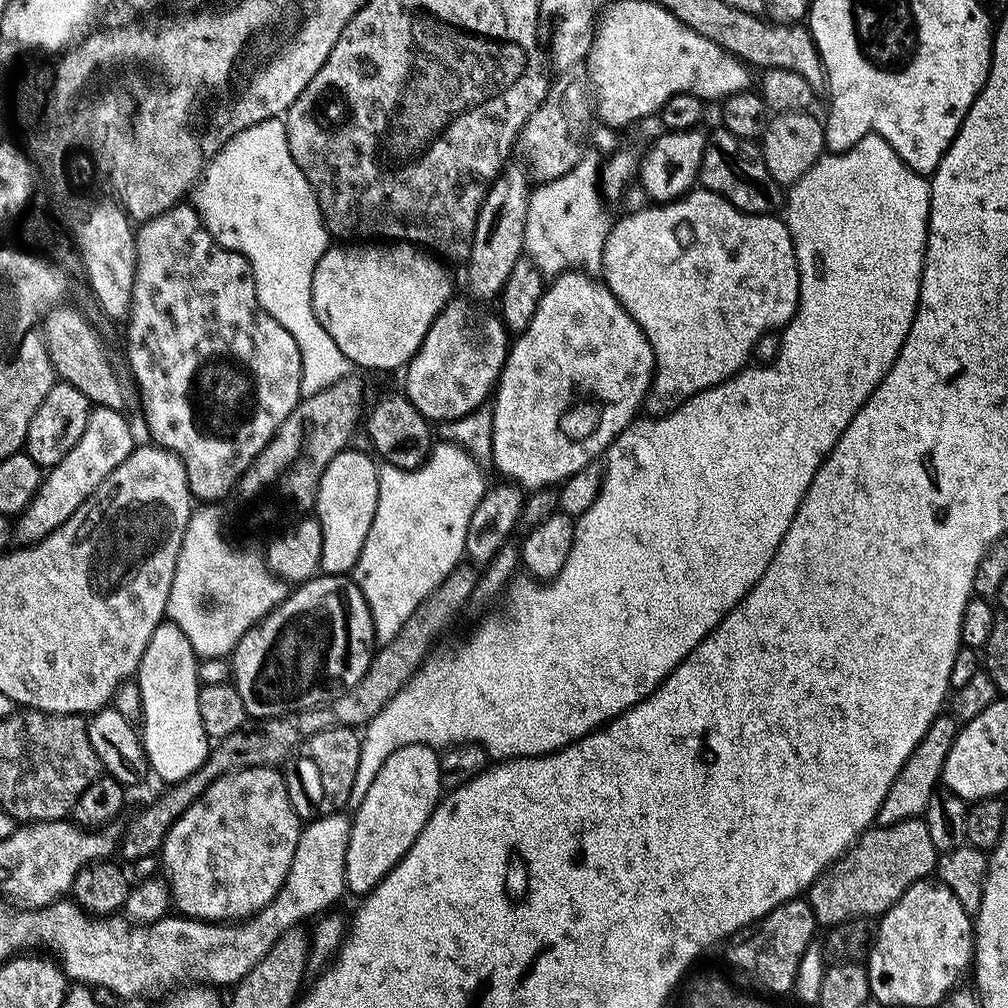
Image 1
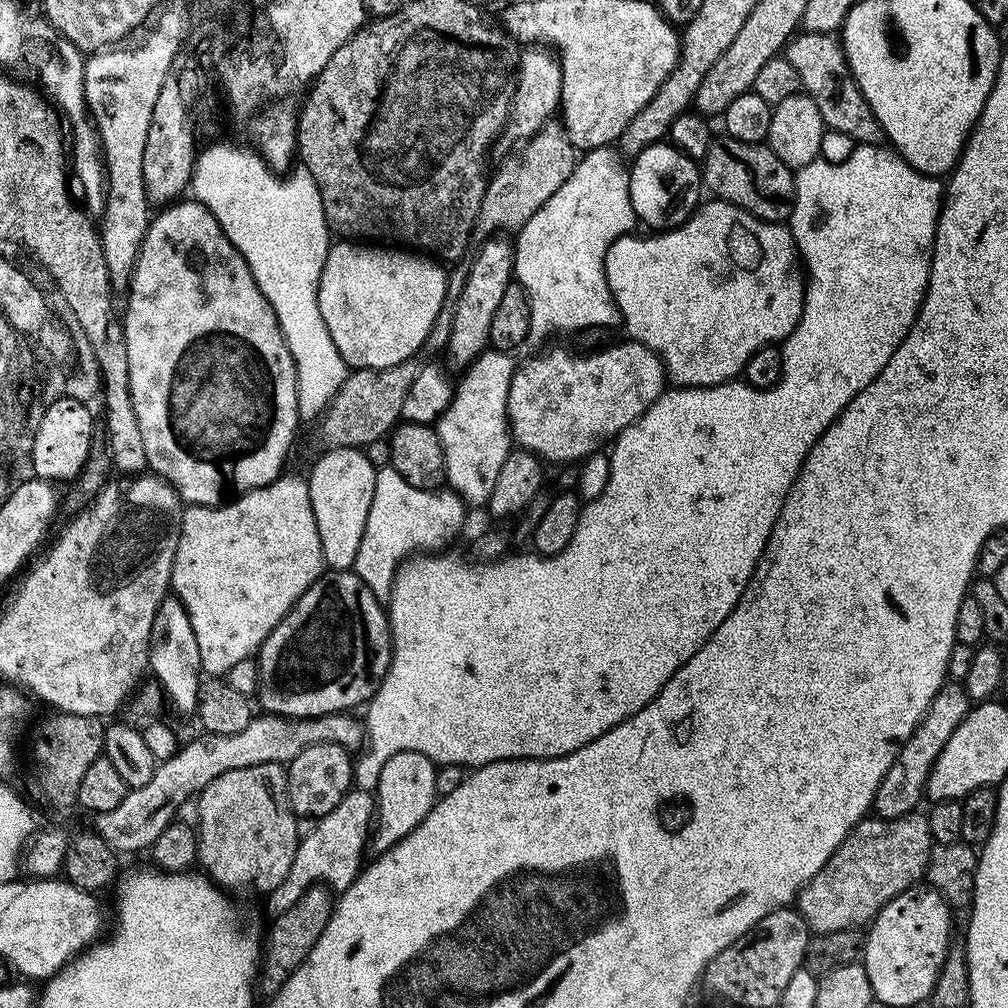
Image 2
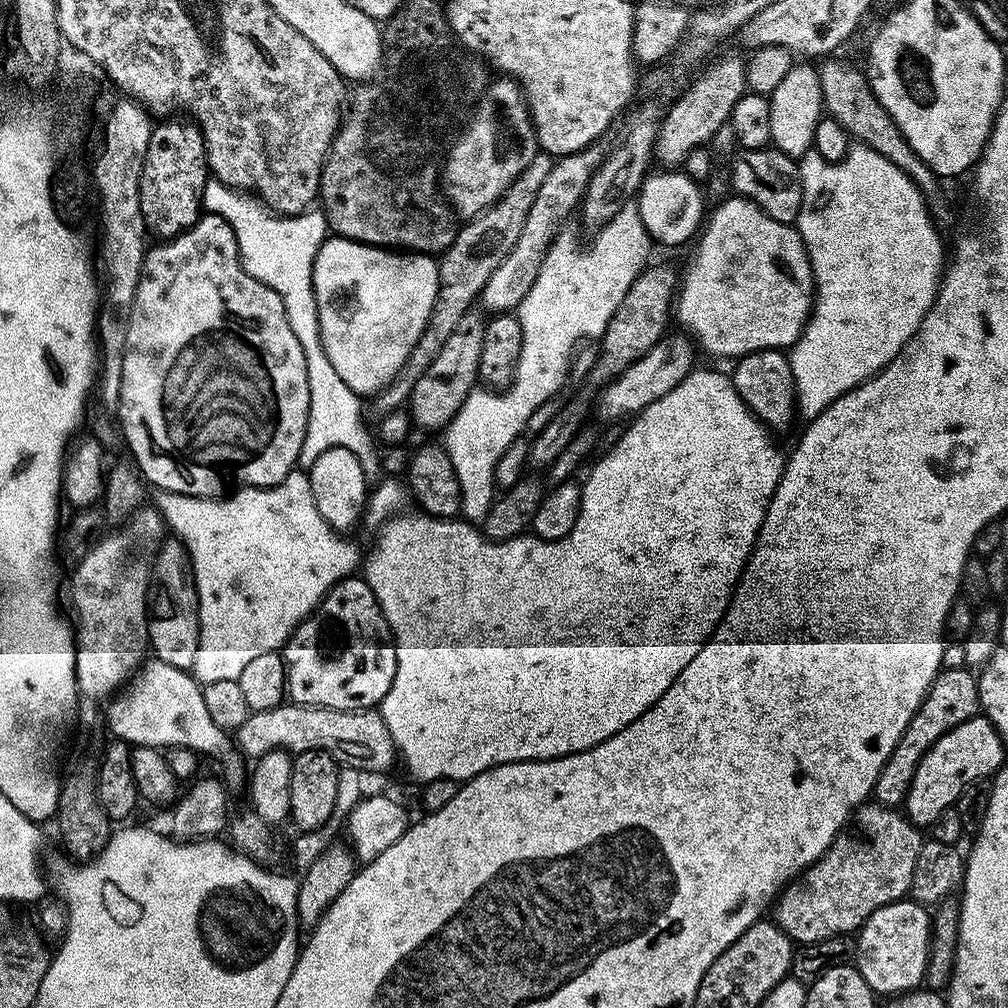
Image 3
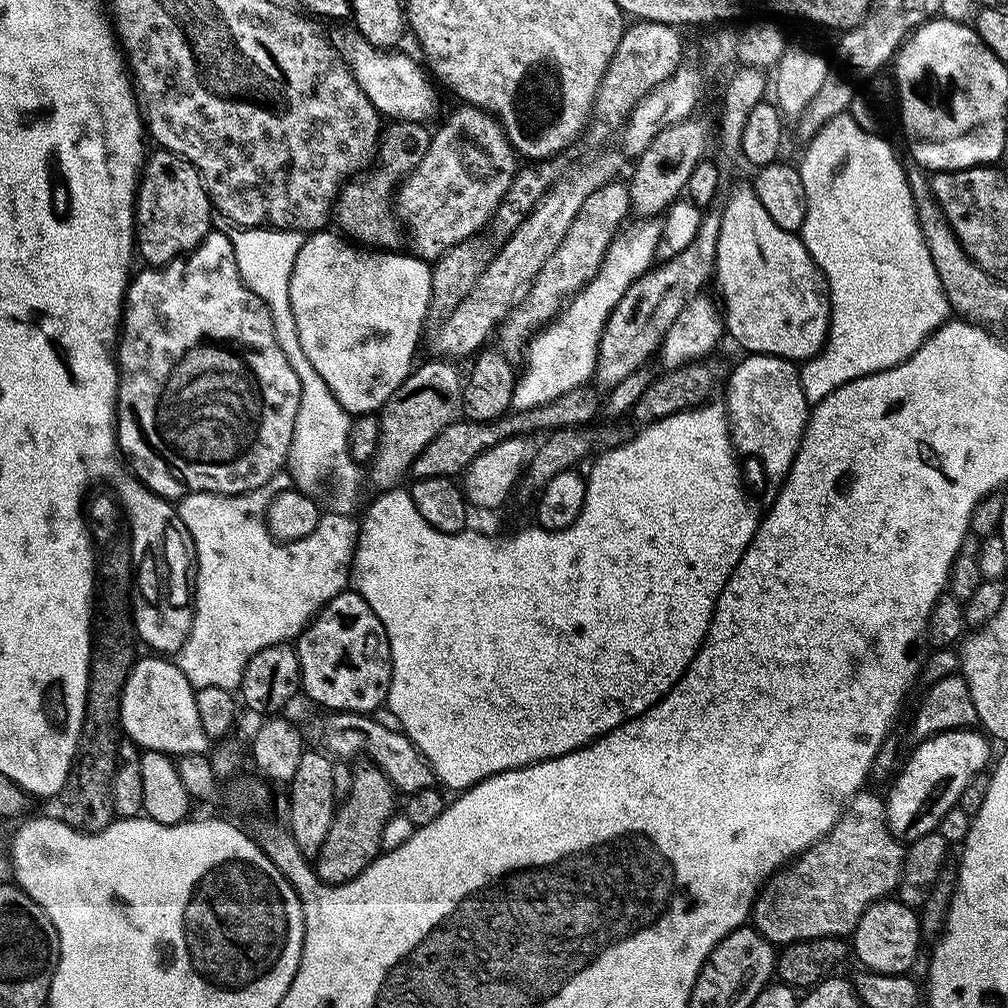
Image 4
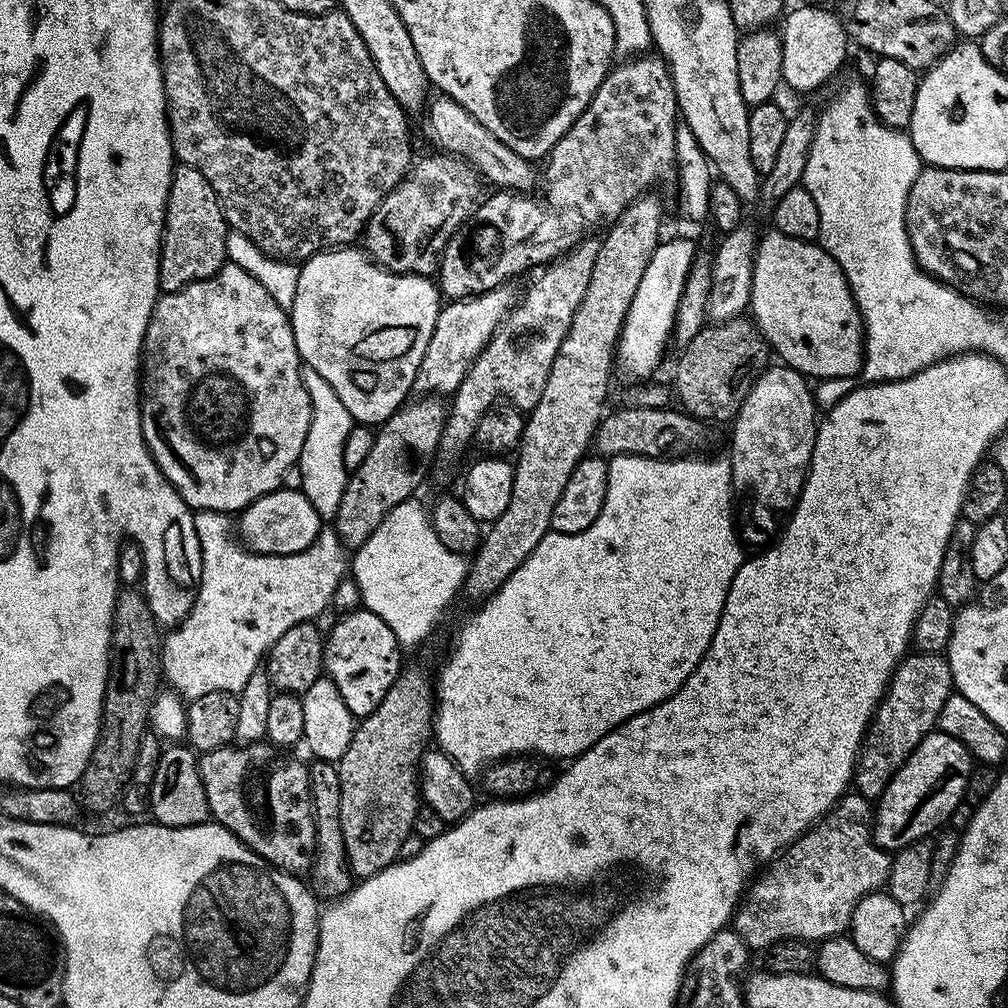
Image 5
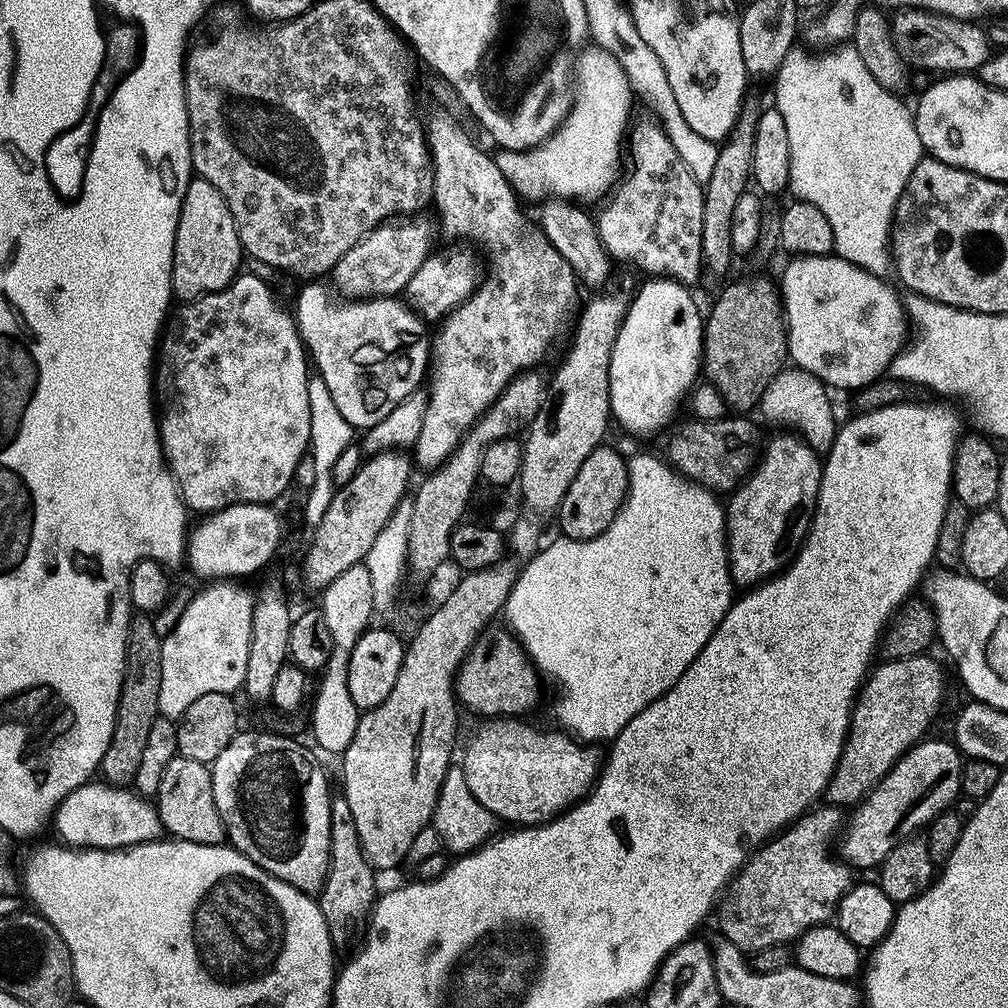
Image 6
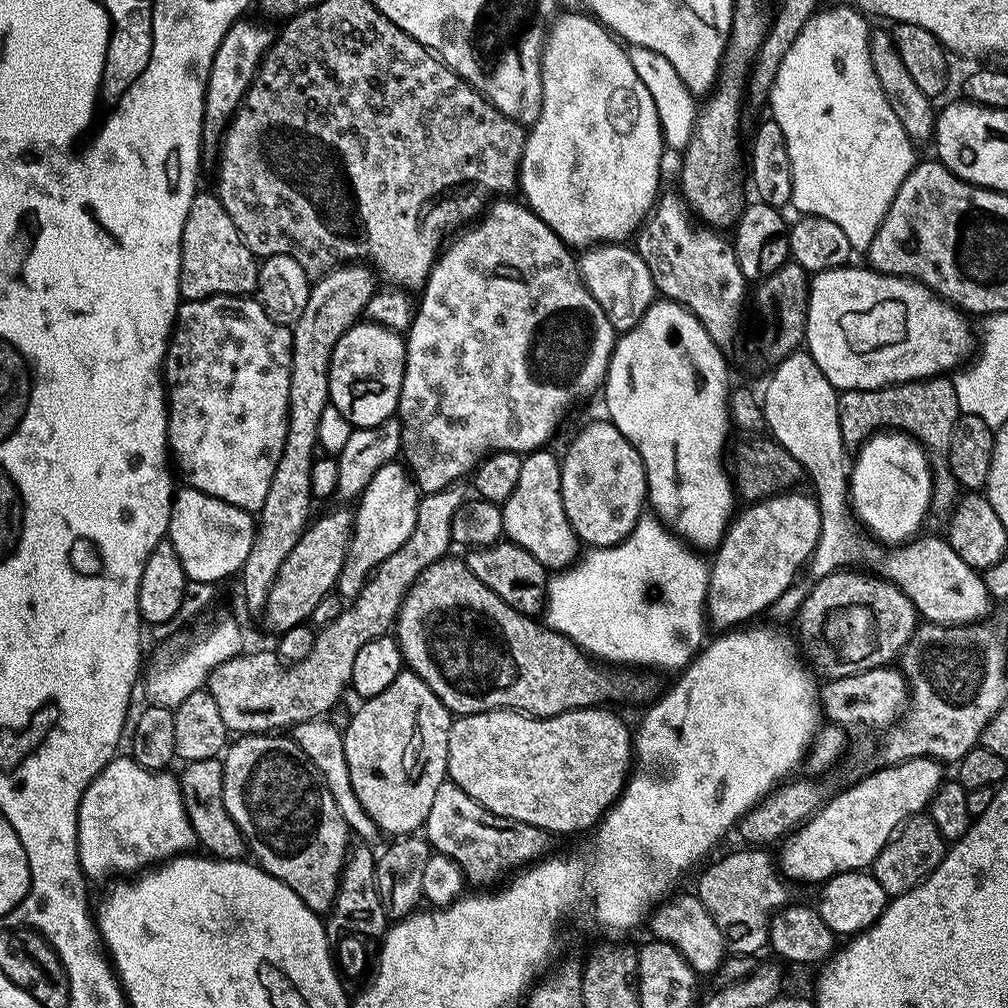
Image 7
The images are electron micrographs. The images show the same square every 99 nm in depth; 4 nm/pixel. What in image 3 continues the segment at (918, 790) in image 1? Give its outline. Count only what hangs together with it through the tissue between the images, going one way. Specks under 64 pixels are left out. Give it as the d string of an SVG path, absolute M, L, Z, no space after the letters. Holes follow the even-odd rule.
M941 667L922 706L918 706L914 718L910 718L910 726L902 730L902 738L898 738L898 746L894 746L890 758L878 774L876 784L872 788L875 803L882 804L885 808L903 805L914 781L915 770L922 762L923 756L948 731L954 731L956 726L962 726L962 722L978 715L981 715L981 710L980 682L977 673L968 667L960 669Z

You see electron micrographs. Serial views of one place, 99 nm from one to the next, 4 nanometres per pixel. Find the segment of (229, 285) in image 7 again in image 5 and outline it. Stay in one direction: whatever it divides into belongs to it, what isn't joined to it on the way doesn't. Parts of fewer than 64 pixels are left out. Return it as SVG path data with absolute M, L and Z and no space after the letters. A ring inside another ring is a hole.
M180 166L173 171L172 185L168 190L168 208L164 211L164 235L160 238L160 290L161 293L177 292L187 286L196 284L199 280L209 280L216 275L228 260L227 238L230 229L224 221L224 212L220 208L218 198L202 178L198 170L187 166Z

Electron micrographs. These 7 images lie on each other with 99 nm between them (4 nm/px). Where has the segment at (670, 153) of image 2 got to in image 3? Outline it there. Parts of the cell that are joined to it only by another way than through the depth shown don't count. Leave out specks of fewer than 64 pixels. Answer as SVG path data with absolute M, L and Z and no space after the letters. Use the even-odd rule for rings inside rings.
M683 170L656 171L644 177L644 184L638 193L642 222L657 245L684 244L688 239L691 241L701 231L706 216L705 193L701 185Z

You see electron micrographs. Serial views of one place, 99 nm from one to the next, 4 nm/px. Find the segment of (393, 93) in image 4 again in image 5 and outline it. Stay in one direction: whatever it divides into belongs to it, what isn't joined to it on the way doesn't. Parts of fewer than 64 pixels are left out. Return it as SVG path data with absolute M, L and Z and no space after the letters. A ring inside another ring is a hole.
M440 96L436 101L430 103L428 112L428 124L435 142L441 147L441 151L451 155L457 155L467 160L477 173L488 183L488 181L500 190L519 191L531 193L536 184L536 167L531 161L516 154L508 148L504 142L500 142L488 128L482 126L478 120L458 106L452 99Z

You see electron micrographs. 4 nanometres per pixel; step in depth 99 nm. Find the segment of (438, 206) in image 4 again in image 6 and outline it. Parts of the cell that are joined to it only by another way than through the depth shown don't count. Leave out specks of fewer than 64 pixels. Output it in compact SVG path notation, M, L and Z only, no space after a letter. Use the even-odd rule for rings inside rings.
M404 218L399 222L377 224L376 229L368 232L356 245L350 246L350 250L341 254L336 264L331 267L330 279L332 278L342 291L348 292L344 294L352 298L395 297L397 294L403 293L410 278L417 273L418 268L434 252L434 247L432 247L433 221L431 224L428 220L416 219L420 218Z

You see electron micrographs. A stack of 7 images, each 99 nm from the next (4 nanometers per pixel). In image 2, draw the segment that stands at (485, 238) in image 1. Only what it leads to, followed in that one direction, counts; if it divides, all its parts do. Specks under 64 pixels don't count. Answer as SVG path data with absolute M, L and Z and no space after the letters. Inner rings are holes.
M488 238L480 245L472 264L467 265L468 277L462 292L458 294L453 310L453 326L450 330L447 353L452 354L452 360L456 364L468 366L477 356L489 347L488 335L490 334L490 321L494 319L494 310L498 310L502 293L506 286L513 283L513 245L498 240L500 238Z

